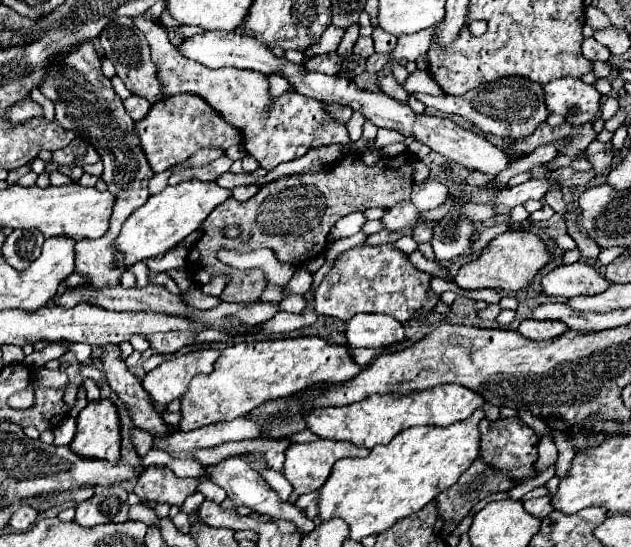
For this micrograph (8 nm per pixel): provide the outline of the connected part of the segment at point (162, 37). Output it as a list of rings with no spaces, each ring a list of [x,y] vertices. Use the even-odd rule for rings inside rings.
[[[141,16],[133,18],[133,22],[139,30],[143,30],[143,36],[149,42],[151,60],[155,60],[155,68],[159,68],[159,80],[163,80],[163,96],[191,92],[205,98],[227,122],[231,122],[243,132],[243,148],[259,162],[261,168],[273,170],[281,162],[303,156],[313,146],[341,144],[349,148],[353,144],[349,140],[347,128],[339,122],[329,120],[319,100],[311,100],[299,92],[285,92],[273,102],[271,112],[263,116],[263,110],[269,106],[271,100],[267,76],[263,76],[261,72],[239,68],[211,70],[199,62],[181,56],[169,42],[167,32],[157,22],[143,20]]]

